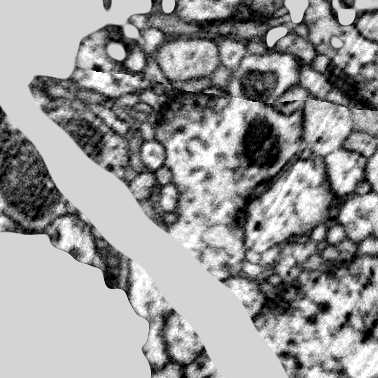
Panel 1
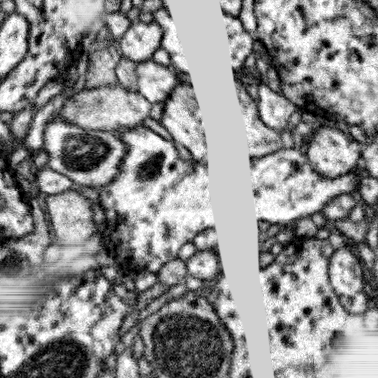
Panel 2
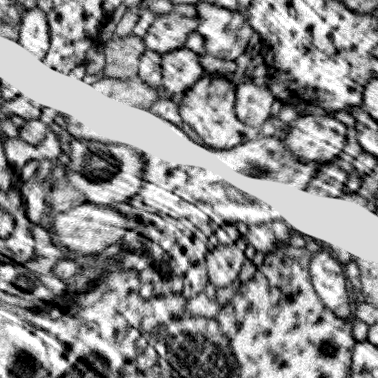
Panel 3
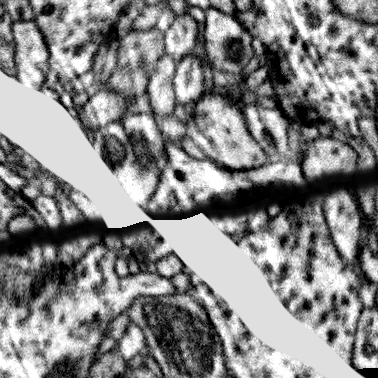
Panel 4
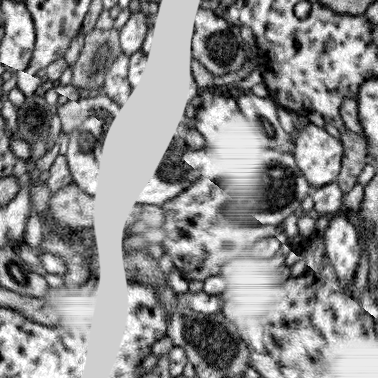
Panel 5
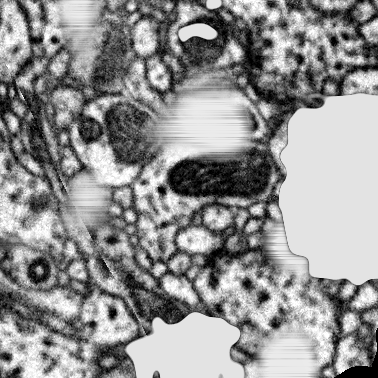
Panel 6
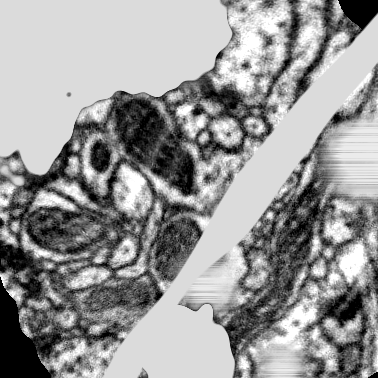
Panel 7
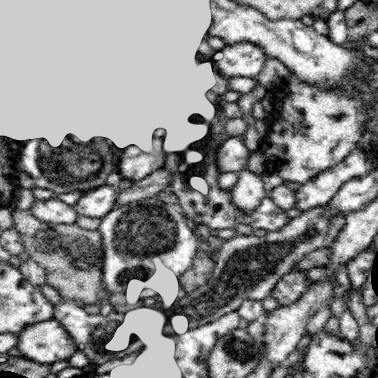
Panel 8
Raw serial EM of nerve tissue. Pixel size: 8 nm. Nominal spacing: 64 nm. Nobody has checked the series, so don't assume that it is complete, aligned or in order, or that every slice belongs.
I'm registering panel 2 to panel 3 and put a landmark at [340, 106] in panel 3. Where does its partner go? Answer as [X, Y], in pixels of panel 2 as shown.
[354, 121]

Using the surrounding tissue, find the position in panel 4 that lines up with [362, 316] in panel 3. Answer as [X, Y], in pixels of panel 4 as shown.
[373, 275]

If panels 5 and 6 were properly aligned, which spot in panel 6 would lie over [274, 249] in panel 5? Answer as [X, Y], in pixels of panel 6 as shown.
[226, 219]

